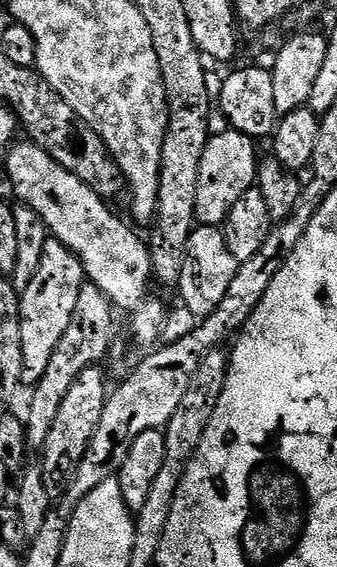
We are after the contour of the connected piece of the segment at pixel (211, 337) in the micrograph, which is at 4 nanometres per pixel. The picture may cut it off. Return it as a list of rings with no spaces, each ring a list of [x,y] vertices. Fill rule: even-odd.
[[[261,243],[261,252],[256,255],[254,262],[255,265],[260,265],[262,268],[254,268],[252,262],[241,263],[237,267],[236,277],[234,278],[227,296],[219,308],[219,315],[211,316],[204,320],[198,327],[200,327],[196,334],[188,334],[166,346],[159,345],[155,351],[159,354],[161,359],[168,358],[168,368],[179,369],[182,372],[189,374],[195,374],[199,370],[199,366],[202,363],[202,359],[205,357],[205,353],[209,351],[209,348],[215,347],[220,336],[220,330],[222,328],[221,318],[224,321],[230,322],[233,318],[236,318],[240,314],[242,308],[248,309],[247,311],[253,311],[261,302],[262,297],[268,291],[272,279],[274,279],[274,272],[279,269],[282,262],[285,261],[285,256],[282,254],[277,255],[277,258],[268,258],[268,246],[265,243]]]

